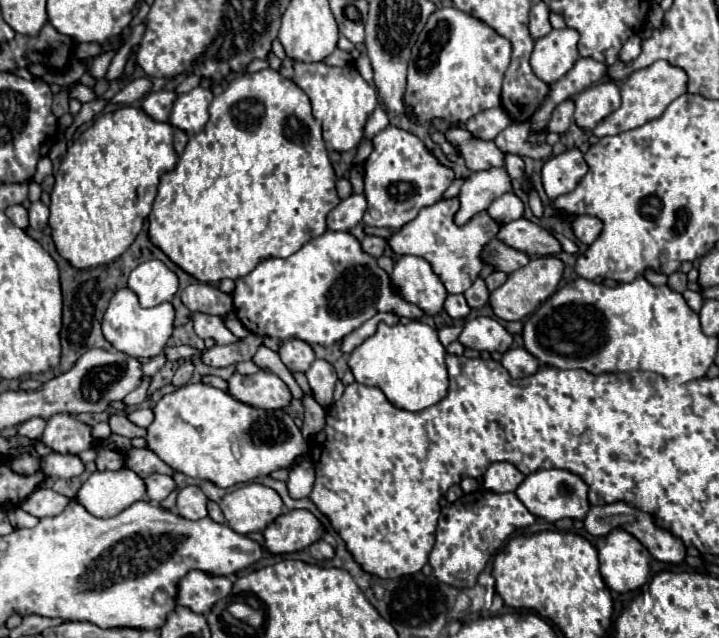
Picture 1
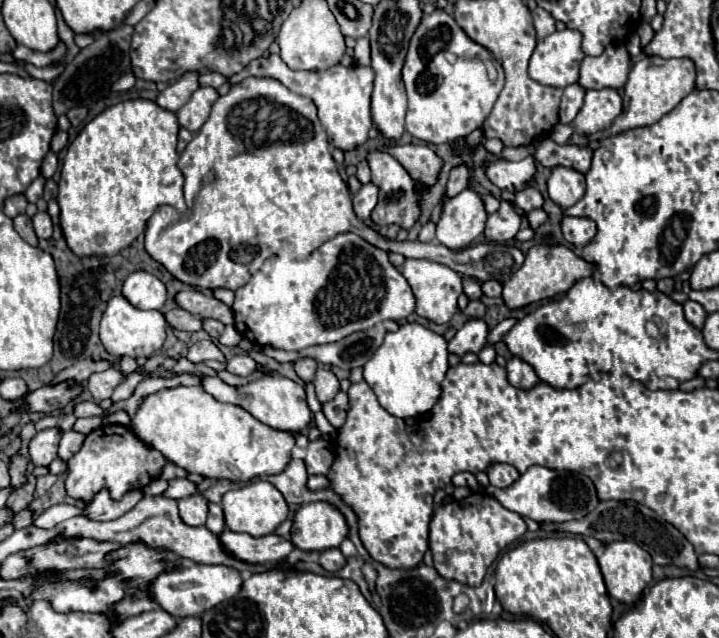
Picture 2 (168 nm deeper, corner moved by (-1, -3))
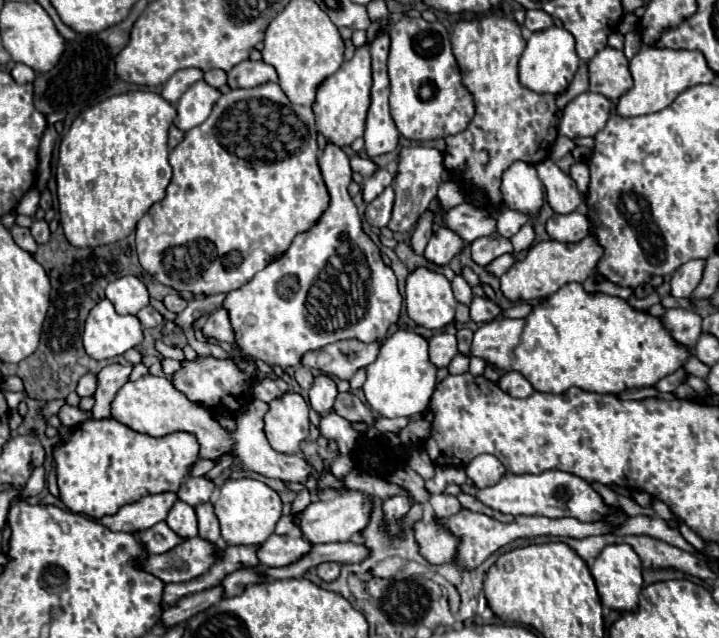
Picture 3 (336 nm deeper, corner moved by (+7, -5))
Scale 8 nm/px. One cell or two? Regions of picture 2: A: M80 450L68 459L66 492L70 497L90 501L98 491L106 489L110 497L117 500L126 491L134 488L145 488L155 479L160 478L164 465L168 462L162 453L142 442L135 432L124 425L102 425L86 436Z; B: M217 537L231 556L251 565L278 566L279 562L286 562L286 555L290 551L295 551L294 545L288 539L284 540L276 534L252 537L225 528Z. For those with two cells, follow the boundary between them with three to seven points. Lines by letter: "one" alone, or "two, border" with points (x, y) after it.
A: one
B: one

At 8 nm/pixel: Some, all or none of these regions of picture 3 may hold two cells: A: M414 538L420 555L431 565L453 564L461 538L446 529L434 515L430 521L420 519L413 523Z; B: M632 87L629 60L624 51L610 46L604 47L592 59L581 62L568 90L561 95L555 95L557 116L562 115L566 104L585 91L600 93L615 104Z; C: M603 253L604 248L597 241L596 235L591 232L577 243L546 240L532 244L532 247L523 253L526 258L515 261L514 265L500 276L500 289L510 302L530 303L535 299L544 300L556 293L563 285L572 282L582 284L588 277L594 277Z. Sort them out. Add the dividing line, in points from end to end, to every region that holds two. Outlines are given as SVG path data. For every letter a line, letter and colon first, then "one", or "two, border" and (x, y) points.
A: one
B: two, border (586, 60), (588, 75), (589, 89)
C: one

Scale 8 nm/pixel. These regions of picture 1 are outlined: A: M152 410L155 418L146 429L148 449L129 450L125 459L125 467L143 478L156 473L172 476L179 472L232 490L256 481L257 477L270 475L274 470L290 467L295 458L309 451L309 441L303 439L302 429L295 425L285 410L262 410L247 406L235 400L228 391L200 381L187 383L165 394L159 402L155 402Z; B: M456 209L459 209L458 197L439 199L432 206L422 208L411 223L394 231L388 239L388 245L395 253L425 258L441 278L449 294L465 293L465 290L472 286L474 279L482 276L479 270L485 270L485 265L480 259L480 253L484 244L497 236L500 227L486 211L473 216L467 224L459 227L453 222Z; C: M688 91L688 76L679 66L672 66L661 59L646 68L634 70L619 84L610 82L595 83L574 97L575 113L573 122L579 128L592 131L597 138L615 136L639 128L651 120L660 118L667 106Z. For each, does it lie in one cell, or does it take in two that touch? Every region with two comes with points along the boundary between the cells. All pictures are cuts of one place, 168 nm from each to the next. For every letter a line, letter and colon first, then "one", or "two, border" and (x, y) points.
A: two, border (148, 449), (151, 449), (176, 471)
B: one
C: two, border (619, 84), (621, 100), (619, 106), (609, 113), (592, 131)

